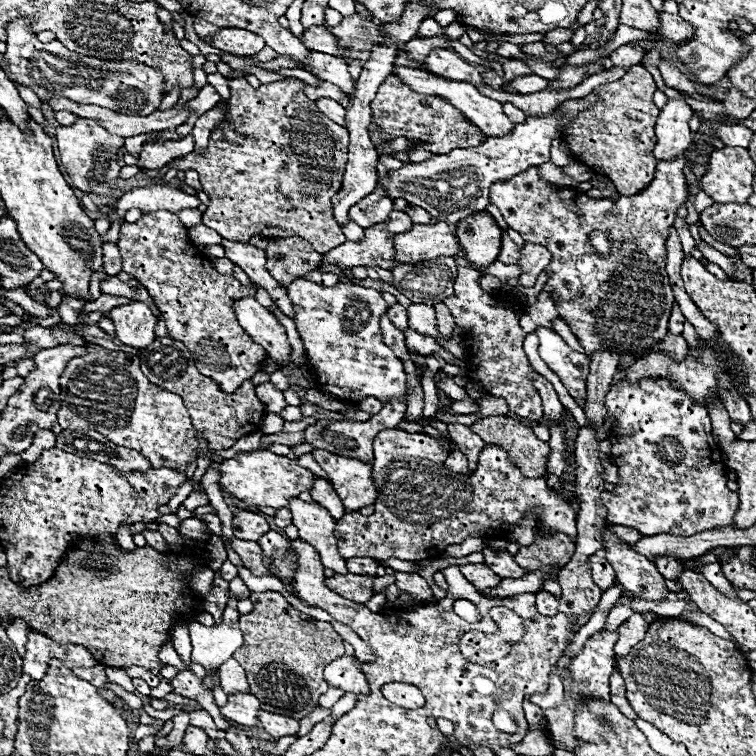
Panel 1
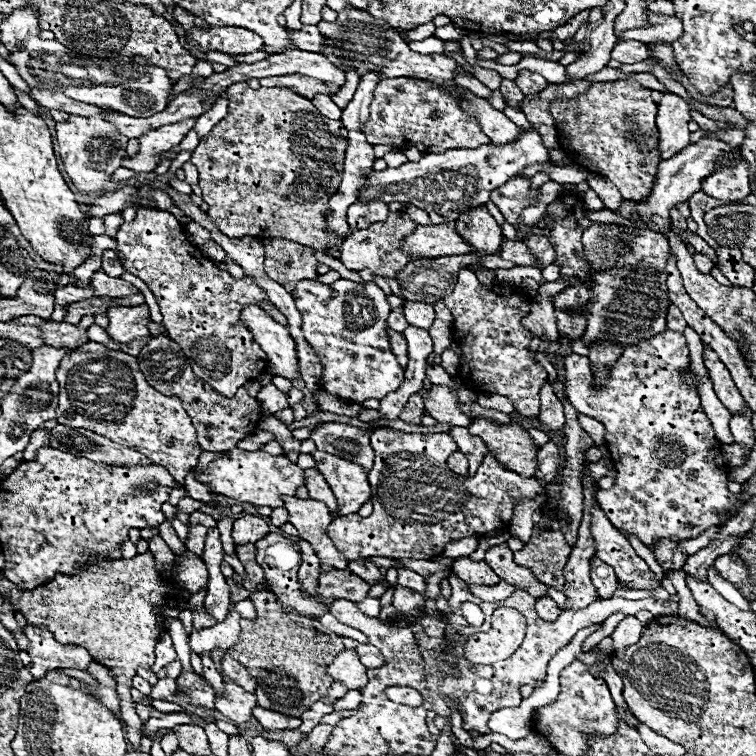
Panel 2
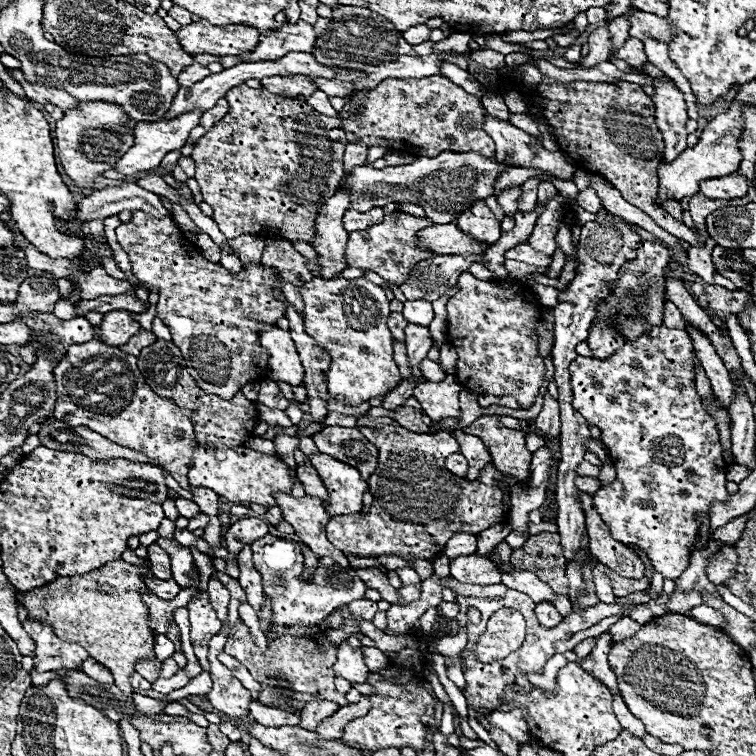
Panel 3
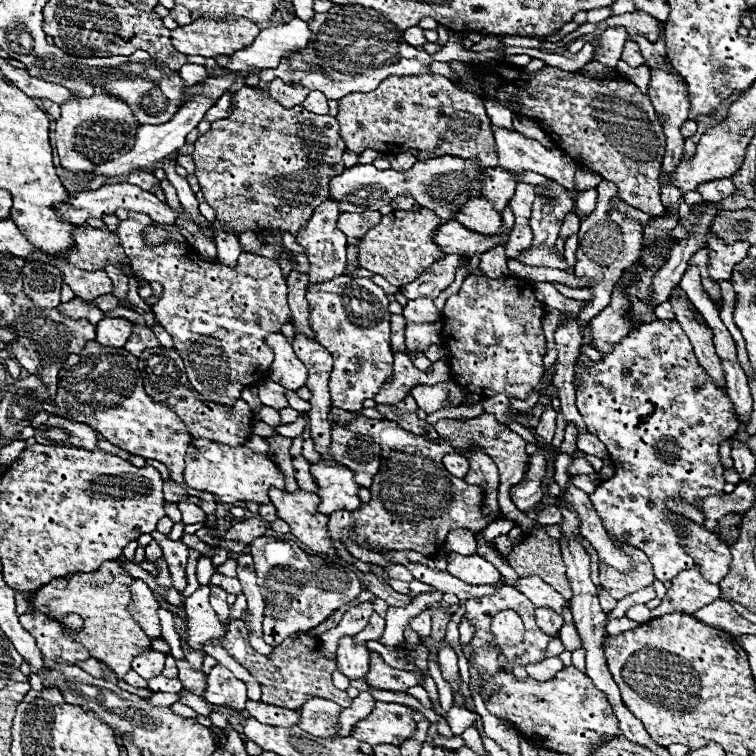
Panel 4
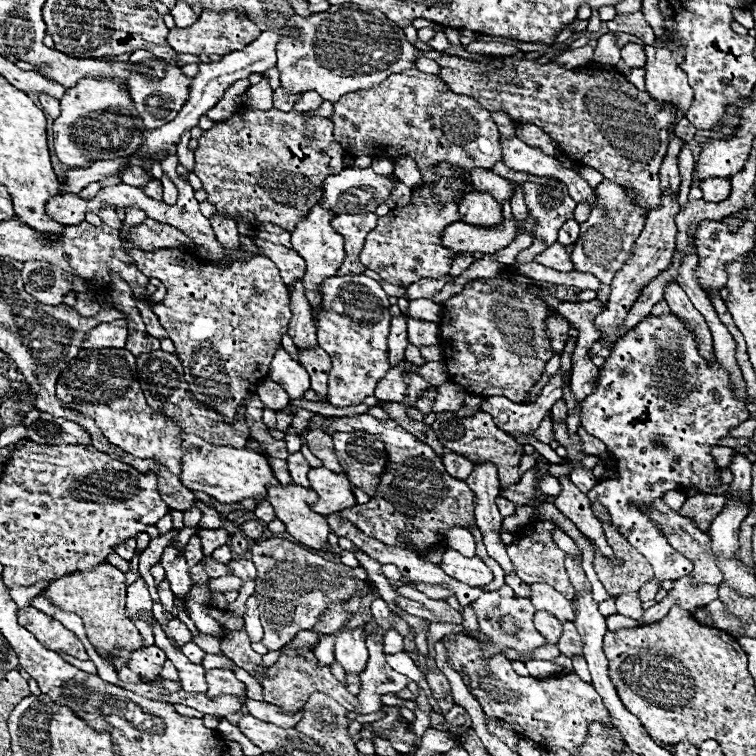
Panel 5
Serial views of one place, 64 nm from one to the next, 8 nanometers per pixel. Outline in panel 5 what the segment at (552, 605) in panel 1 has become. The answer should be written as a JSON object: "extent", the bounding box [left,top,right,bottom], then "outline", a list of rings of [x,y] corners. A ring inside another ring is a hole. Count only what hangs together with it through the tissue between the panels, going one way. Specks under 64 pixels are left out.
{"extent":[534,610,562,644],"outline":[[[538,610],[534,616],[534,624],[536,624],[536,630],[546,638],[546,644],[556,644],[560,640],[562,624],[554,616],[546,614],[544,610]]]}

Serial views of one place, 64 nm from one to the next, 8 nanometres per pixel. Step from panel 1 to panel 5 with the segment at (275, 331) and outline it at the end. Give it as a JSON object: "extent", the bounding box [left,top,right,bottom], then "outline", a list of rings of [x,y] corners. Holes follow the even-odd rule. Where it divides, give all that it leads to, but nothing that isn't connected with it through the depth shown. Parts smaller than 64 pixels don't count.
{"extent":[268,346,310,400],"outline":[[[282,346],[270,364],[268,376],[274,378],[274,382],[278,382],[288,392],[290,400],[304,400],[304,392],[310,390],[308,372],[302,368],[302,364],[294,362]]]}

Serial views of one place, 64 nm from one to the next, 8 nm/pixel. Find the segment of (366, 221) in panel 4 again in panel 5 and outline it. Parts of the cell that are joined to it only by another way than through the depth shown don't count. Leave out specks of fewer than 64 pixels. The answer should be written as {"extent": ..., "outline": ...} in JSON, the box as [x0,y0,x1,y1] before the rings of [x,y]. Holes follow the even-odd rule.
{"extent":[332,212,378,276],"outline":[[[374,212],[360,214],[360,216],[352,216],[352,214],[334,216],[332,228],[338,234],[342,234],[342,238],[344,238],[344,252],[346,252],[346,258],[342,260],[342,266],[338,268],[336,276],[362,274],[366,270],[366,266],[360,262],[360,250],[362,250],[362,242],[366,240],[366,234],[370,230],[374,230],[376,220],[378,218],[376,218]]]}

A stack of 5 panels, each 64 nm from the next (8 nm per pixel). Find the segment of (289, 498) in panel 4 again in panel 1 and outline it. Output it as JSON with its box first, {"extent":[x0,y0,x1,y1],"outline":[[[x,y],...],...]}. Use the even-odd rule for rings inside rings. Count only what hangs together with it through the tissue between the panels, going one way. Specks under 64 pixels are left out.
{"extent":[288,498,346,574],"outline":[[[292,498],[288,508],[292,512],[292,524],[300,530],[300,540],[310,542],[316,548],[326,568],[346,574],[346,560],[338,554],[334,542],[336,520],[330,516],[330,512],[318,502],[302,502],[298,498]]]}

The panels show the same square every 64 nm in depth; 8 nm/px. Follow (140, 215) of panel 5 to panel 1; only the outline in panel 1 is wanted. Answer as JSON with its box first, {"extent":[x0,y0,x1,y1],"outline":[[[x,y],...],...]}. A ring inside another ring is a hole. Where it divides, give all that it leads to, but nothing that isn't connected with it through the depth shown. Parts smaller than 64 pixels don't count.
{"extent":[118,210,266,394],"outline":[[[158,210],[142,214],[142,218],[134,224],[124,222],[120,226],[118,248],[122,254],[122,270],[132,274],[150,292],[150,296],[162,312],[162,320],[166,322],[170,338],[184,342],[200,374],[212,378],[218,384],[218,388],[222,388],[226,394],[234,394],[234,390],[242,386],[242,382],[250,380],[256,372],[262,370],[266,352],[262,350],[262,346],[252,342],[252,338],[244,332],[232,308],[236,300],[256,296],[256,286],[244,286],[236,278],[216,272],[208,258],[198,256],[186,236],[186,226],[178,220],[176,214],[168,210]]]}

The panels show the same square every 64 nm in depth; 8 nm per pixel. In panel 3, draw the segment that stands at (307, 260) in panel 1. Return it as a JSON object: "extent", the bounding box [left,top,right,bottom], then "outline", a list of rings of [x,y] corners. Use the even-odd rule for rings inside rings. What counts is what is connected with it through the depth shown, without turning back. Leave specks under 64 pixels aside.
{"extent":[262,240,312,316],"outline":[[[266,240],[266,248],[262,252],[262,264],[274,266],[274,270],[280,272],[280,280],[284,284],[282,292],[286,294],[286,300],[294,306],[294,310],[302,316],[304,314],[304,302],[300,294],[302,282],[310,282],[312,272],[306,268],[306,258],[294,250],[294,246],[288,240]]]}

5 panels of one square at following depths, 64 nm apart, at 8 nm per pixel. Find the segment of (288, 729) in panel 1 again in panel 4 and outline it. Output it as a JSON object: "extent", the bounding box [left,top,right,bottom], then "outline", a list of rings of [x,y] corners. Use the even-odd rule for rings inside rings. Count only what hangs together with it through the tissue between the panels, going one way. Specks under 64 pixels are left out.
{"extent":[246,700,300,728],"outline":[[[248,700],[246,710],[252,718],[256,718],[262,724],[270,724],[270,726],[290,728],[300,722],[300,714],[296,710],[288,710],[288,708],[280,708],[280,706],[272,706],[272,704],[264,704],[264,702]]]}

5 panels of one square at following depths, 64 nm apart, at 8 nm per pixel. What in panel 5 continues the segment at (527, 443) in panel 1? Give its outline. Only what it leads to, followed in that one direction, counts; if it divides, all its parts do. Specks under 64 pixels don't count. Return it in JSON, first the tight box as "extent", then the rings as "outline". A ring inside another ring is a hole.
{"extent":[430,412,524,488],"outline":[[[440,412],[436,416],[436,420],[430,424],[430,428],[434,430],[434,434],[442,442],[442,446],[446,446],[452,452],[468,458],[470,462],[474,462],[474,464],[492,462],[496,466],[496,470],[498,470],[498,480],[500,480],[502,488],[506,488],[510,484],[516,484],[520,480],[518,466],[520,466],[520,458],[524,456],[522,444],[514,442],[514,438],[510,438],[506,432],[498,430],[494,426],[490,414],[476,412],[476,416],[458,418],[454,412]]]}

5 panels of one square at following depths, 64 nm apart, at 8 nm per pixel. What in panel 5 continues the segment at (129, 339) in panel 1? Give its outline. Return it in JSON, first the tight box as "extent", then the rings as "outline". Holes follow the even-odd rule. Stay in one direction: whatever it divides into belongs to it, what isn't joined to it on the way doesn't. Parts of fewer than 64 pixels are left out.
{"extent":[82,320,128,348],"outline":[[[126,320],[102,322],[86,332],[82,348],[102,348],[102,346],[126,346],[128,328]]]}

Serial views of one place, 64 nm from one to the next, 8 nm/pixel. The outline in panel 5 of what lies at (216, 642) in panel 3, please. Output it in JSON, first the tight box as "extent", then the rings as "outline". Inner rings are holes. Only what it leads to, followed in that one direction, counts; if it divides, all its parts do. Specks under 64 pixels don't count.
{"extent":[206,668,244,696],"outline":[[[214,668],[206,672],[206,682],[208,682],[208,696],[218,696],[218,694],[242,694],[244,684],[234,676],[232,670],[226,668]]]}

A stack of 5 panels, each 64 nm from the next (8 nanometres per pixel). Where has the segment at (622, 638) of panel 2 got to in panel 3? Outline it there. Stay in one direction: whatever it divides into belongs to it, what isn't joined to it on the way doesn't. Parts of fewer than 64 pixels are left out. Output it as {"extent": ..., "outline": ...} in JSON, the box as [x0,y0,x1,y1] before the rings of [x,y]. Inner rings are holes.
{"extent":[608,616,638,640],"outline":[[[624,616],[624,618],[620,618],[618,622],[614,622],[612,626],[610,626],[610,630],[608,630],[608,634],[612,636],[612,640],[620,640],[620,638],[630,638],[630,634],[634,634],[634,630],[638,630],[638,622],[636,620],[632,620],[632,618],[628,618],[628,616]]]}

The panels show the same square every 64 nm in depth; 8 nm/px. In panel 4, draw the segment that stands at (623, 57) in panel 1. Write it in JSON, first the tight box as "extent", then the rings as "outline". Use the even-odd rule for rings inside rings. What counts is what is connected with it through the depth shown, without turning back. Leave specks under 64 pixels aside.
{"extent":[622,40,646,68],"outline":[[[626,40],[624,50],[622,50],[622,60],[624,60],[628,66],[632,66],[632,68],[638,68],[638,66],[646,64],[644,56],[640,54],[638,44],[636,44],[636,42],[632,42],[632,40]]]}

